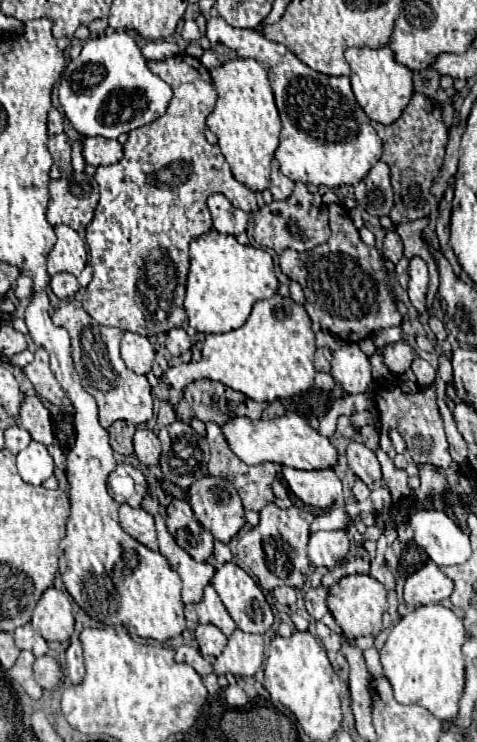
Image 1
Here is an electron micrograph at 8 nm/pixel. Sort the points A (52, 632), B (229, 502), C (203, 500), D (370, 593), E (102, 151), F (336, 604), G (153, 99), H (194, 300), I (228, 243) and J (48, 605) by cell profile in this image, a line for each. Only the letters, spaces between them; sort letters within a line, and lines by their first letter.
A J
B C
D F
E
G
H I

